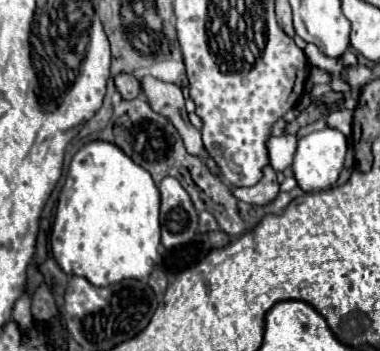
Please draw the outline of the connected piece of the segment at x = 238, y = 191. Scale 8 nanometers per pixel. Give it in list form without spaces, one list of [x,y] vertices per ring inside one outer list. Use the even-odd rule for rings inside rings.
[[[266,165],[262,169],[262,179],[252,187],[232,187],[232,195],[240,201],[252,203],[252,205],[266,205],[278,195],[278,181],[276,171]]]

